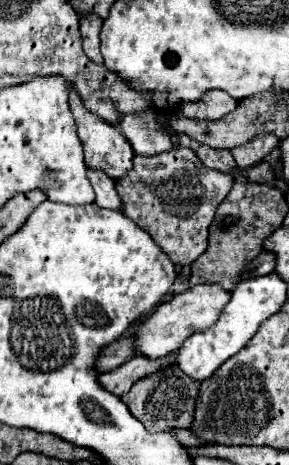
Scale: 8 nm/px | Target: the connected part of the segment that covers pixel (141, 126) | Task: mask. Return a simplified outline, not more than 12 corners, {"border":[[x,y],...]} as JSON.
{"border":[[152,110],[118,124],[136,154],[166,152],[170,136]]}

